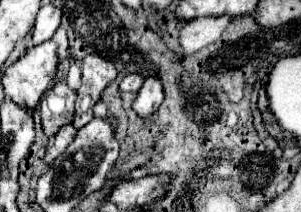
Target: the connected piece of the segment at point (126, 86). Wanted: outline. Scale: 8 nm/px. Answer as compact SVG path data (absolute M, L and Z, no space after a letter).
M127 74L123 80L121 80L121 90L123 92L139 92L139 88L141 88L141 84L143 84L143 78L139 76L139 74Z

